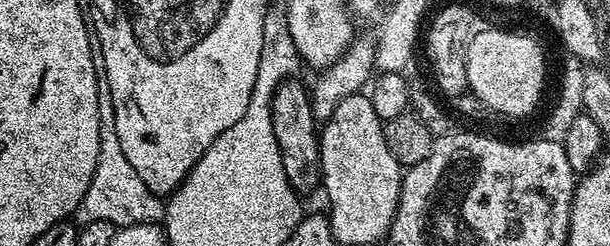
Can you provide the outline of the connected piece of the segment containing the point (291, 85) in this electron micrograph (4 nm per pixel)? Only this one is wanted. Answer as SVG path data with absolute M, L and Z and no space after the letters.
M288 77L276 88L271 99L271 120L273 121L273 137L277 137L277 145L281 149L281 165L285 165L285 177L296 195L306 197L310 191L319 191L321 172L319 169L319 137L317 122L314 117L308 88L303 88L295 80Z

